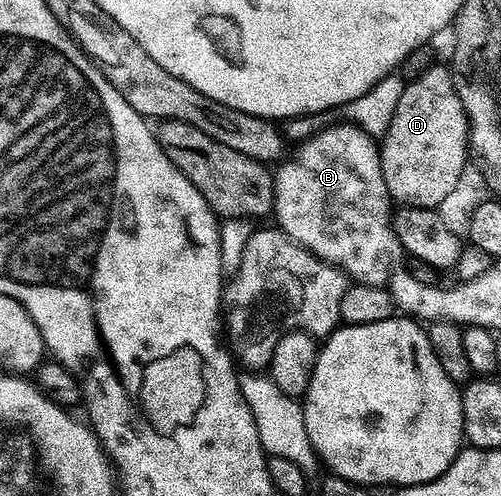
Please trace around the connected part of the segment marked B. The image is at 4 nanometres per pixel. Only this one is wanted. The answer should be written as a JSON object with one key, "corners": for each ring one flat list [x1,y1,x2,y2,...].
{"corners":[[349,121,342,122,322,131,314,130,309,138,296,144,290,159,282,158,276,164,277,171,275,167,271,179,271,215,277,218,276,226,288,239,295,240,324,263,330,263,350,280,362,283,369,279,369,251,385,251,385,243,395,235,389,235,389,230,394,227,385,227,385,200,389,198,389,190,383,181,378,140]]}

